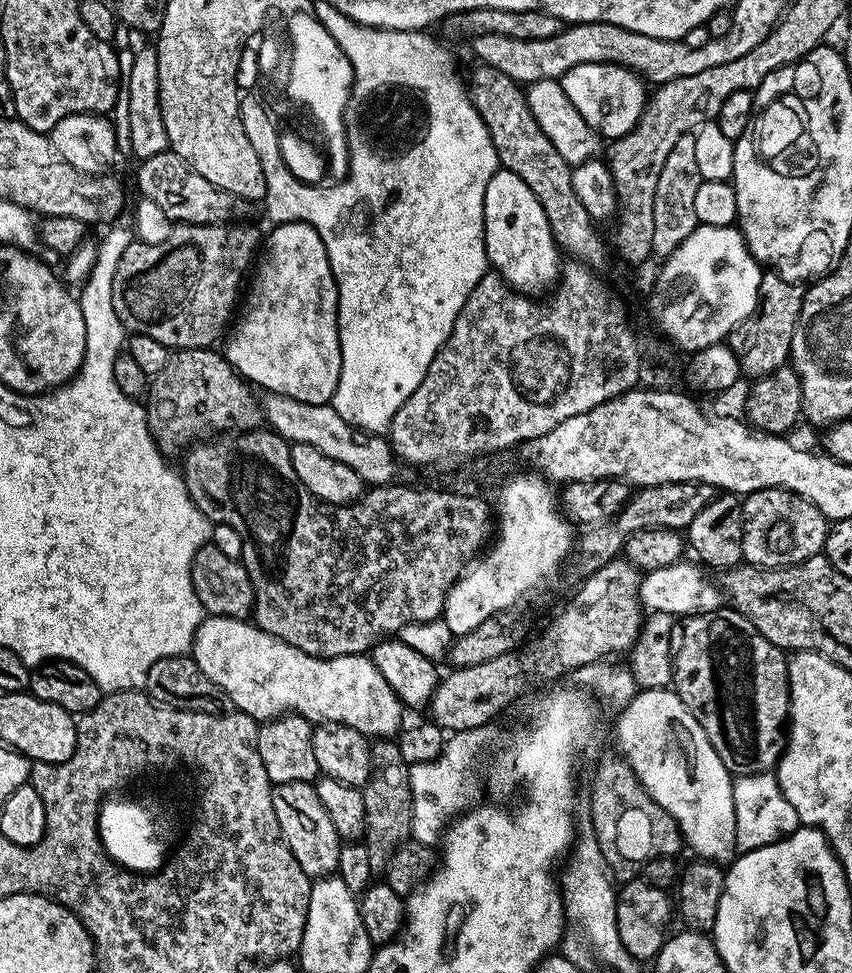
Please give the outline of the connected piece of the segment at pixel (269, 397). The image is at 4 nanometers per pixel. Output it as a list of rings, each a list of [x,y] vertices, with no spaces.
[[[269,392],[263,397],[262,407],[267,427],[277,432],[289,445],[305,444],[314,446],[314,450],[322,450],[326,458],[334,458],[334,462],[350,466],[350,470],[354,470],[354,474],[363,478],[368,486],[383,486],[397,479],[398,461],[391,443],[383,435],[361,432],[359,428],[348,424],[346,418],[332,408],[331,403],[298,402],[298,398],[286,398]]]

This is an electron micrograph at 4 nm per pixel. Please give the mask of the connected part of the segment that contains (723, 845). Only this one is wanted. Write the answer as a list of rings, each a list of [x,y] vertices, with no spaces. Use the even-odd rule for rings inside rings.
[[[646,688],[637,691],[632,701],[621,708],[616,720],[616,740],[620,743],[619,755],[628,761],[640,785],[649,798],[664,812],[669,812],[678,825],[681,837],[688,839],[690,847],[701,860],[728,862],[737,855],[734,834],[734,800],[732,798],[732,773],[722,766],[722,758],[710,746],[706,730],[680,701],[680,695],[668,688]]]

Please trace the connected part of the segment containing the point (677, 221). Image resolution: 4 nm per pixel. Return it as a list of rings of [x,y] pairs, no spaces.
[[[694,135],[678,138],[678,142],[670,149],[666,163],[662,166],[662,174],[658,177],[658,190],[654,190],[654,242],[653,253],[657,257],[669,256],[674,249],[682,246],[686,238],[690,238],[696,229],[694,214],[694,198],[700,185],[697,154],[694,151]]]

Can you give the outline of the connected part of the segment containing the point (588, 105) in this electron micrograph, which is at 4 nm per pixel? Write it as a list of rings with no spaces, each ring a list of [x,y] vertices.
[[[586,62],[566,70],[559,81],[574,110],[578,110],[578,114],[586,120],[586,126],[593,128],[608,142],[620,140],[634,130],[650,95],[645,81],[631,68],[623,68],[620,64]]]

